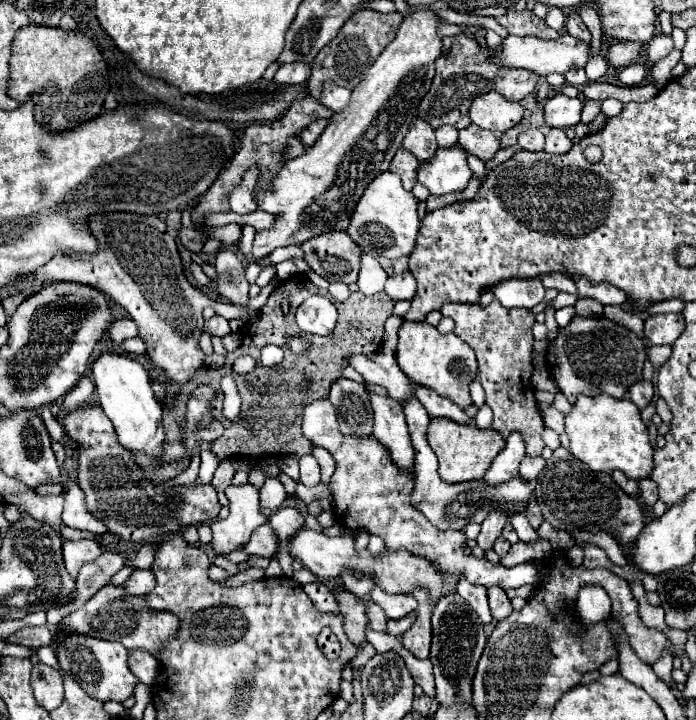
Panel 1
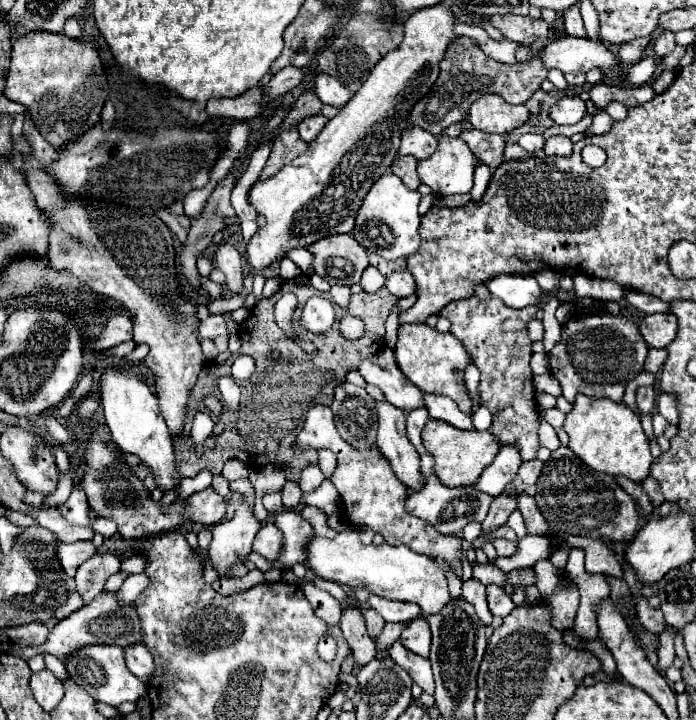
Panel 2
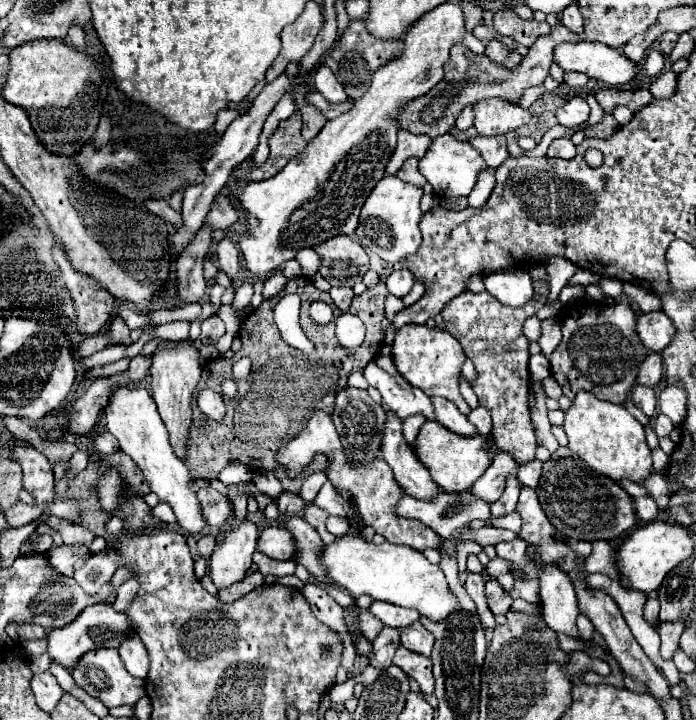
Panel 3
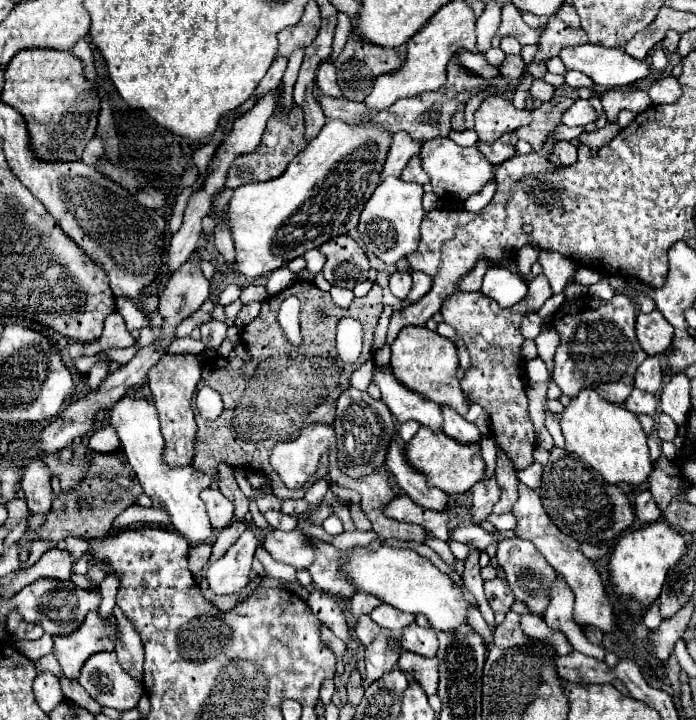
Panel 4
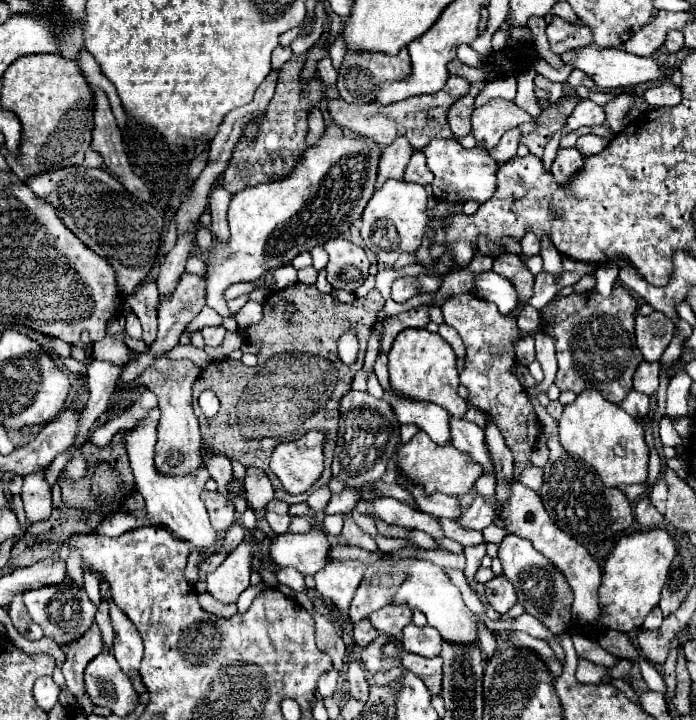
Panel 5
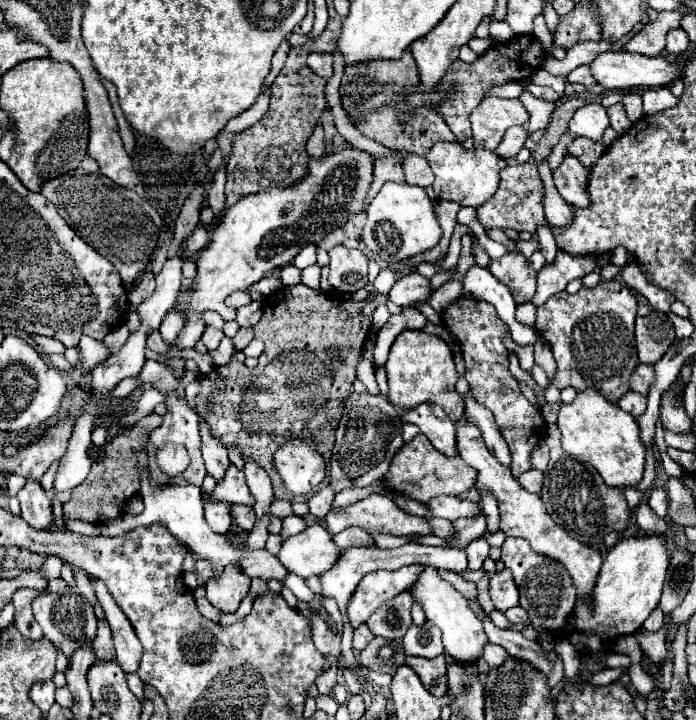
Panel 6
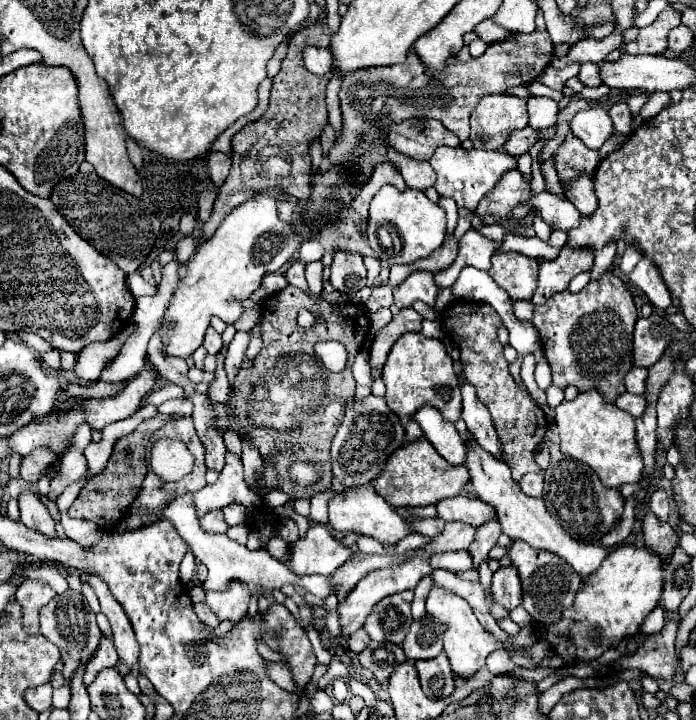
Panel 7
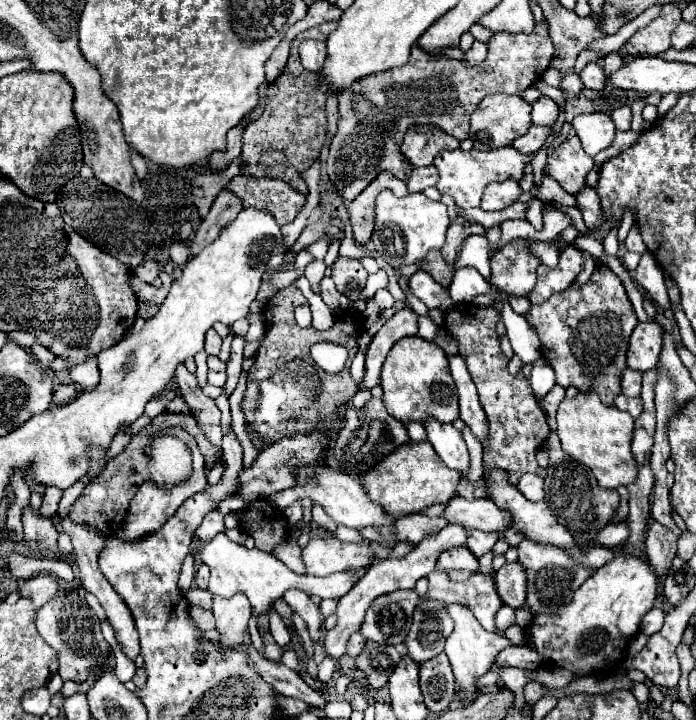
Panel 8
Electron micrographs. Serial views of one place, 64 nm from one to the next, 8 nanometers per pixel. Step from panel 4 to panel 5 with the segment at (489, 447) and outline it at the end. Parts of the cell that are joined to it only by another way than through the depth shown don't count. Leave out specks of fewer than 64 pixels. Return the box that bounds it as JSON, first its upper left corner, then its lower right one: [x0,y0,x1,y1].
[476,472,496,504]

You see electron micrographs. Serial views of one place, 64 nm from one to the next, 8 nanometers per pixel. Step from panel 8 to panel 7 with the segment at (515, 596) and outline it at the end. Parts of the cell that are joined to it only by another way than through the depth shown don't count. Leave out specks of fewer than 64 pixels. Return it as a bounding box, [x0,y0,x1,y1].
[492,566,522,610]

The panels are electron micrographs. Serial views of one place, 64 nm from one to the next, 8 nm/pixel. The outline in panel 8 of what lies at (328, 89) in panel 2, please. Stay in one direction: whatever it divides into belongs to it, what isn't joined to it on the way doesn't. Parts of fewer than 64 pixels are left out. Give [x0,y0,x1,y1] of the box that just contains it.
[300,40,326,72]

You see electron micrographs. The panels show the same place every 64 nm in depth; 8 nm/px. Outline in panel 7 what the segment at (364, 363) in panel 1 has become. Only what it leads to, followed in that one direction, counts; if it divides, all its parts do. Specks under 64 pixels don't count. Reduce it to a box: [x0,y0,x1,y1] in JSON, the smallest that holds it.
[412,408,464,464]

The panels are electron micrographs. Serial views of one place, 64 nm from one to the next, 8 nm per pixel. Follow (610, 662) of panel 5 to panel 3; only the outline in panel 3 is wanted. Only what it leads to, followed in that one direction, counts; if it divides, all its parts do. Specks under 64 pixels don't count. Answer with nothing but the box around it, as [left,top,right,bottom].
[538,564,578,636]

